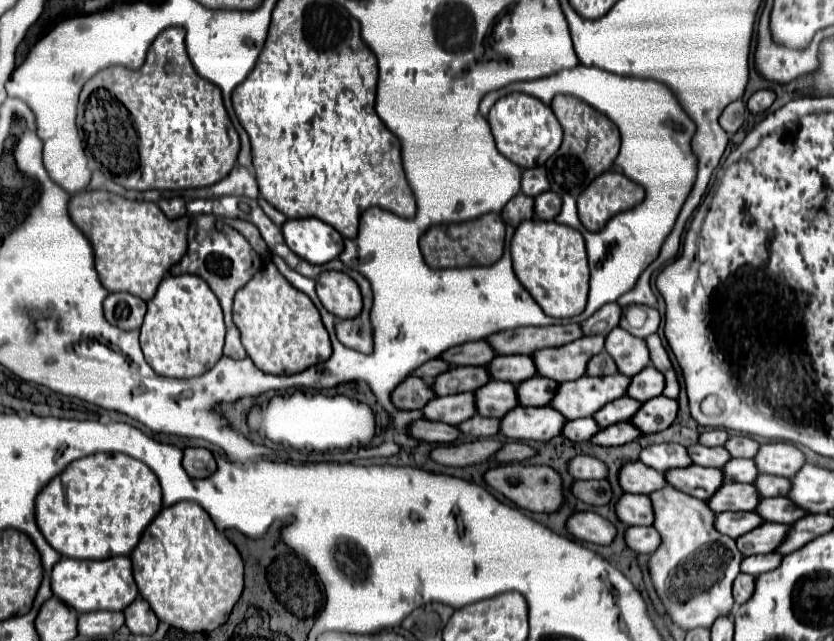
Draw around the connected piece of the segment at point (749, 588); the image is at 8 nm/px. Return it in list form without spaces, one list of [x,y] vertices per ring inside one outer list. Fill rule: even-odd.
[[[739,573],[737,579],[733,581],[733,599],[735,599],[735,603],[737,605],[745,603],[753,595],[753,589],[755,589],[755,577]]]

